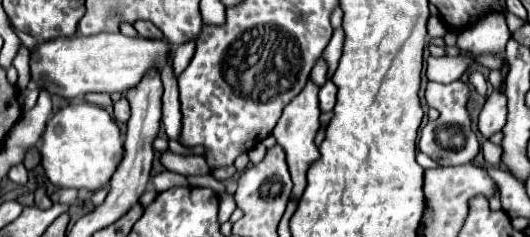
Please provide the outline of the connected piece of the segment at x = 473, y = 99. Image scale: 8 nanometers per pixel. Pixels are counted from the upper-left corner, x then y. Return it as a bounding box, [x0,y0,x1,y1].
[467,90,487,145]

